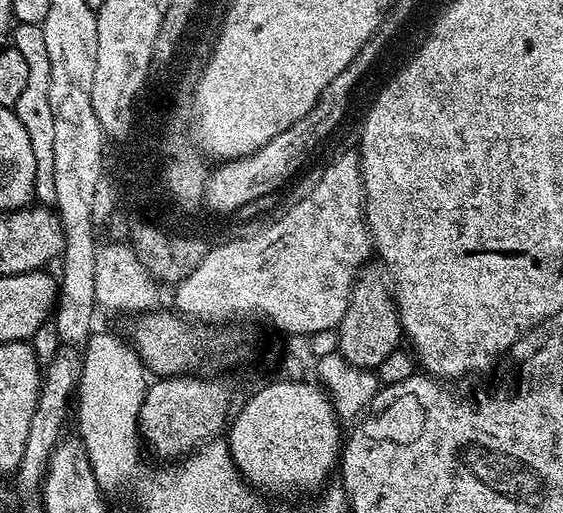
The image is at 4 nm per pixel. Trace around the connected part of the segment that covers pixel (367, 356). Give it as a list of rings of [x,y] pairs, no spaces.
[[[369,269],[362,270],[355,277],[353,287],[350,289],[349,305],[335,331],[337,352],[345,362],[359,369],[377,369],[387,355],[396,352],[400,346],[399,341],[401,343],[399,313],[395,309],[394,298],[388,284],[381,275],[380,277]]]

